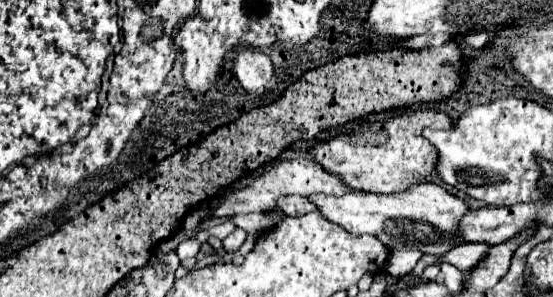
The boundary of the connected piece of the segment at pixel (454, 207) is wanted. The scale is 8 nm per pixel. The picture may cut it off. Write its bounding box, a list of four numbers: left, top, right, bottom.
[309,183,471,257]

